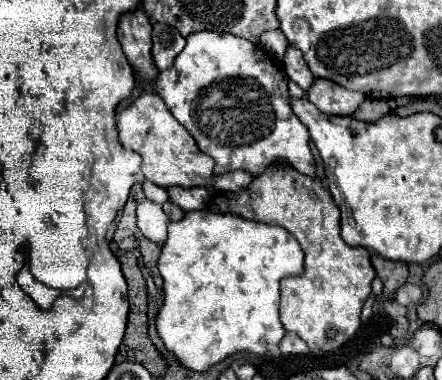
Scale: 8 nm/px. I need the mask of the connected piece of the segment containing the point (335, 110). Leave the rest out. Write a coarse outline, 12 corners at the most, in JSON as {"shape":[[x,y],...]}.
{"shape":[[314,78],[306,98],[324,114],[350,116],[366,96]]}

